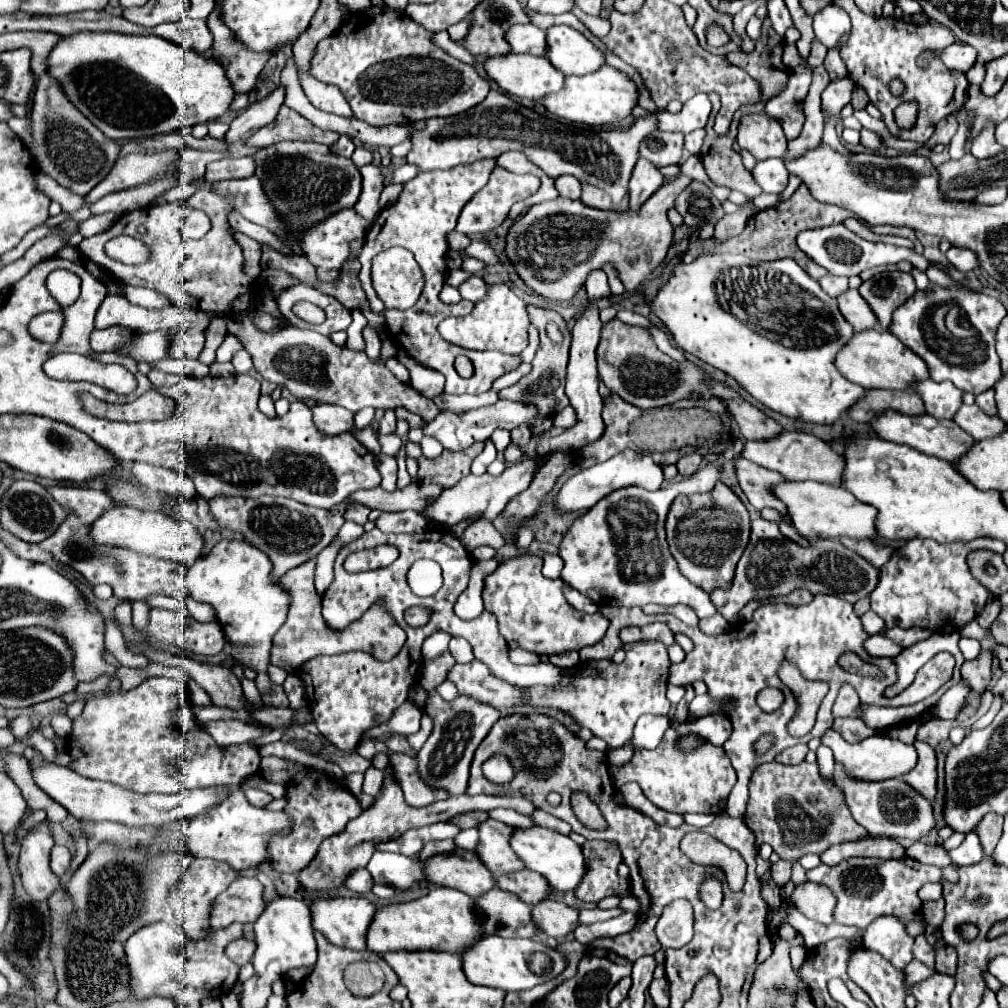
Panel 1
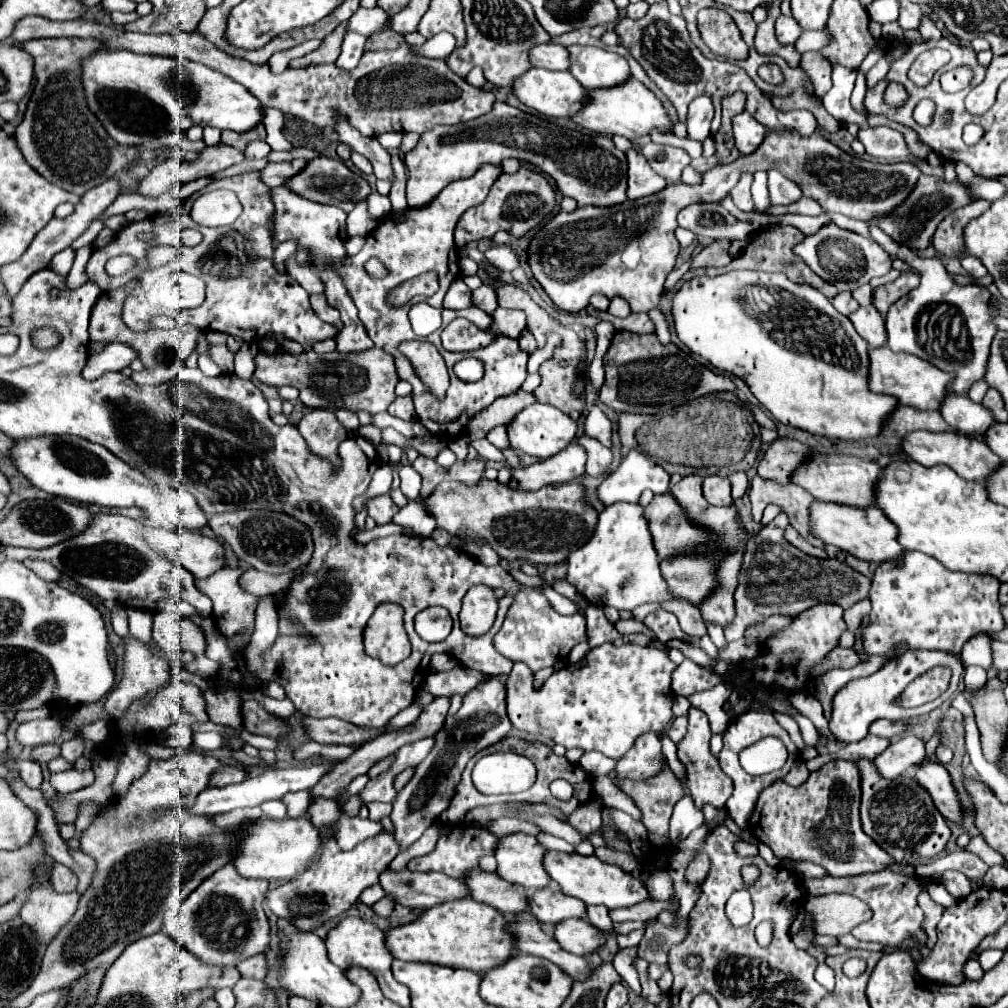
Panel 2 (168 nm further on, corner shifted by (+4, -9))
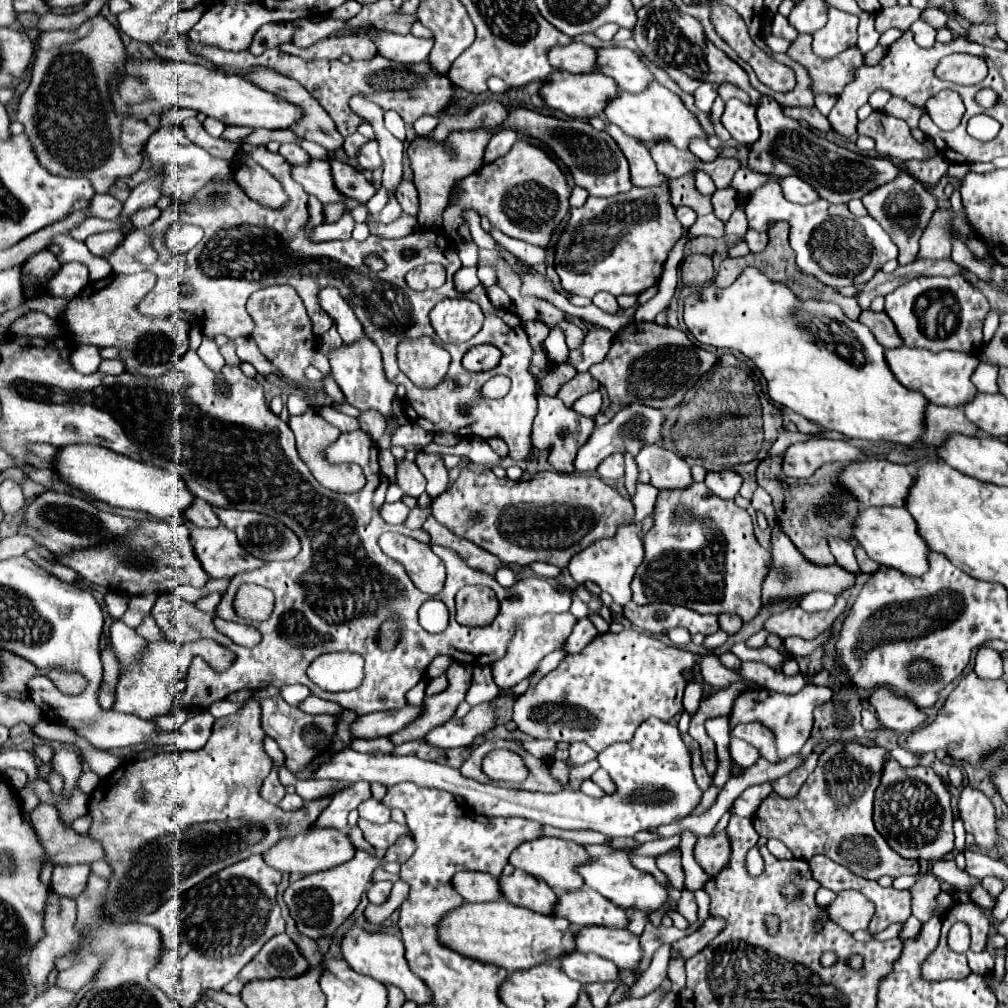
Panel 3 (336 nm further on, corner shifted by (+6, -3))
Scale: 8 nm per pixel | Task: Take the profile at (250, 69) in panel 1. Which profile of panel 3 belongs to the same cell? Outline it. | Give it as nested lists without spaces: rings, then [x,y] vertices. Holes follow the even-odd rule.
[[[275,22],[269,26],[263,26],[257,34],[255,40],[251,44],[251,52],[253,54],[263,54],[269,48],[277,48],[289,40],[293,40],[293,34],[299,30],[297,24],[293,22]]]

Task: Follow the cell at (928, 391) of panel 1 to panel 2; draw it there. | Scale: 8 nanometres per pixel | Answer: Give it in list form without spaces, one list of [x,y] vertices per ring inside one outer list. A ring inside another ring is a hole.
[[[951,394],[949,398],[943,400],[941,416],[945,418],[947,424],[951,424],[955,430],[963,434],[983,436],[989,430],[989,426],[995,424],[993,414],[989,414],[985,406],[975,404],[967,396],[957,394]]]

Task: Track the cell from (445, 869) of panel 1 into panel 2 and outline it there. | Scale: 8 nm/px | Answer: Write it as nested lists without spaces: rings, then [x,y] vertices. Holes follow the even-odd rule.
[[[473,870],[465,876],[465,882],[471,890],[473,900],[489,904],[503,914],[519,914],[529,908],[529,900],[515,884],[505,882],[497,874],[489,874],[483,870]]]

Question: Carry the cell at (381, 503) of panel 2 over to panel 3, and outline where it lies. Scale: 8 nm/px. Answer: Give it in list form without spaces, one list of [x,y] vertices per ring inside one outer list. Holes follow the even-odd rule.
[[[385,502],[381,506],[381,518],[387,524],[403,524],[403,520],[407,518],[407,514],[409,514],[409,508],[403,502],[395,502],[395,504]]]

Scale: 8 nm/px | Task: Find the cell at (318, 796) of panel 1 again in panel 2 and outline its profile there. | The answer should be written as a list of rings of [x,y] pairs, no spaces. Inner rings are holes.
[[[341,814],[341,818],[333,824],[335,838],[343,850],[353,850],[357,842],[363,842],[371,834],[383,832],[383,826],[373,820],[361,820],[361,818],[349,818]]]

